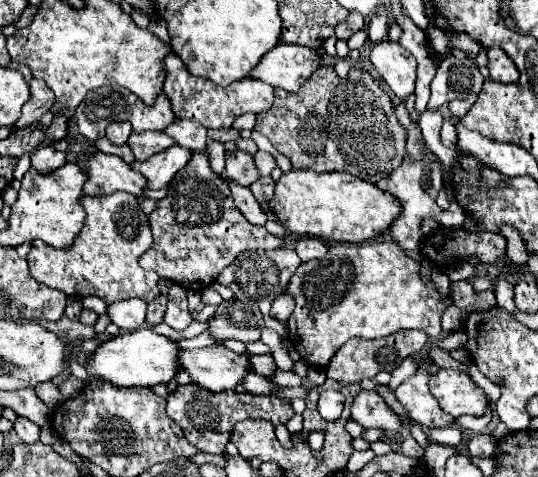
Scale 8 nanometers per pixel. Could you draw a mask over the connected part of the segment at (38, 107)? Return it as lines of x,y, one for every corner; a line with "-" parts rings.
34,78
30,82
30,92
32,92
32,100
30,100
30,104
24,106
24,112
22,112
20,120
16,122
16,128
34,124
40,116
50,112
52,104
54,104
54,92
50,92
50,88
46,88
42,80

